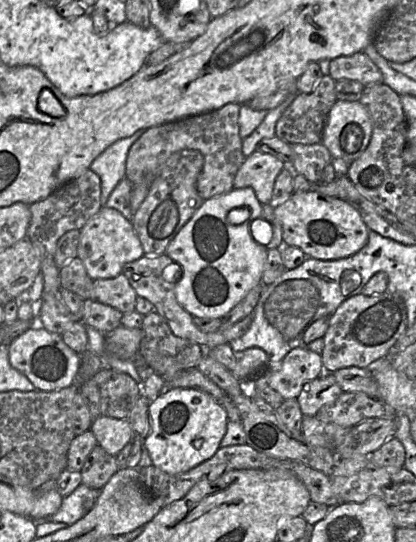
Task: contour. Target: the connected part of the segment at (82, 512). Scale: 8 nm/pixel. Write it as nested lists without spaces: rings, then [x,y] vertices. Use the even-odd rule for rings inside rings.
[[[81,483],[71,494],[63,497],[59,510],[43,520],[33,520],[35,524],[44,522],[61,522],[68,526],[83,518],[89,511],[83,507],[85,497],[97,499],[100,490],[92,489]]]

